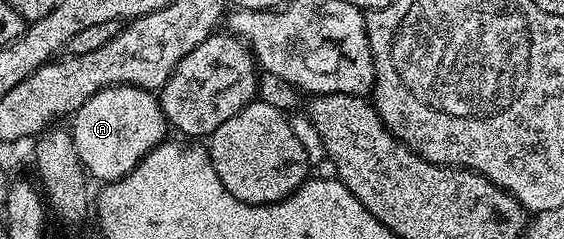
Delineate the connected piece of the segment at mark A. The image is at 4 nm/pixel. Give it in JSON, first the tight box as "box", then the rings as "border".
{"box":[72,87,168,184],"border":[[[109,87],[84,101],[80,109],[72,116],[72,134],[76,153],[80,157],[87,176],[91,180],[99,179],[99,184],[114,183],[117,179],[123,179],[126,175],[140,165],[140,161],[154,147],[159,147],[167,138],[168,124],[162,107],[158,104],[158,95],[152,91],[145,91],[143,87]]]}

